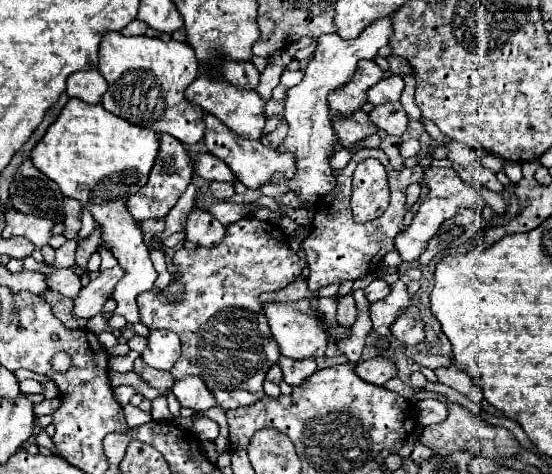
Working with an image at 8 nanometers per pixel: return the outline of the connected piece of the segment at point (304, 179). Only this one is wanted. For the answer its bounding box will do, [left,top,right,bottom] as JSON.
[276,17,392,203]

